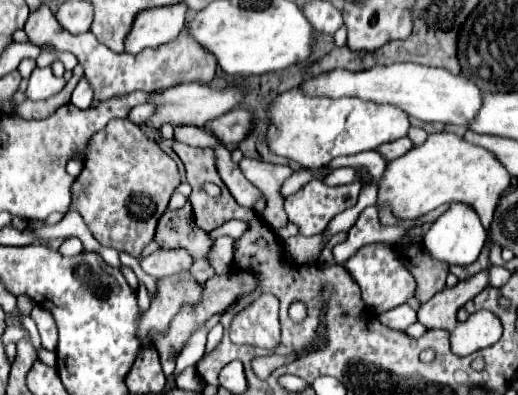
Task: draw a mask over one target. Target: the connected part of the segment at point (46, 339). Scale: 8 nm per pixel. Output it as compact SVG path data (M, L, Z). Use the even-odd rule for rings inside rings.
M34 307L32 309L32 319L40 331L40 337L42 337L42 347L44 349L54 351L58 342L58 330L52 313L42 309L42 307Z

